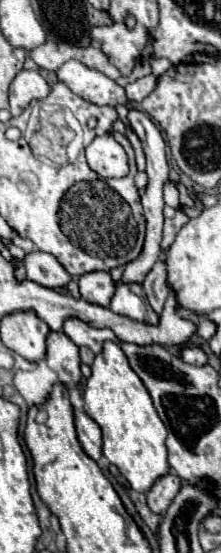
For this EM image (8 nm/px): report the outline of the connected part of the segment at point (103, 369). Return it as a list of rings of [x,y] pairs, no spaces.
[[[106,341],[102,353],[96,355],[92,363],[92,377],[86,381],[82,399],[86,415],[102,429],[104,457],[118,467],[134,491],[148,493],[152,483],[170,471],[164,445],[166,427],[160,421],[144,383],[132,371],[128,357],[118,343]]]

